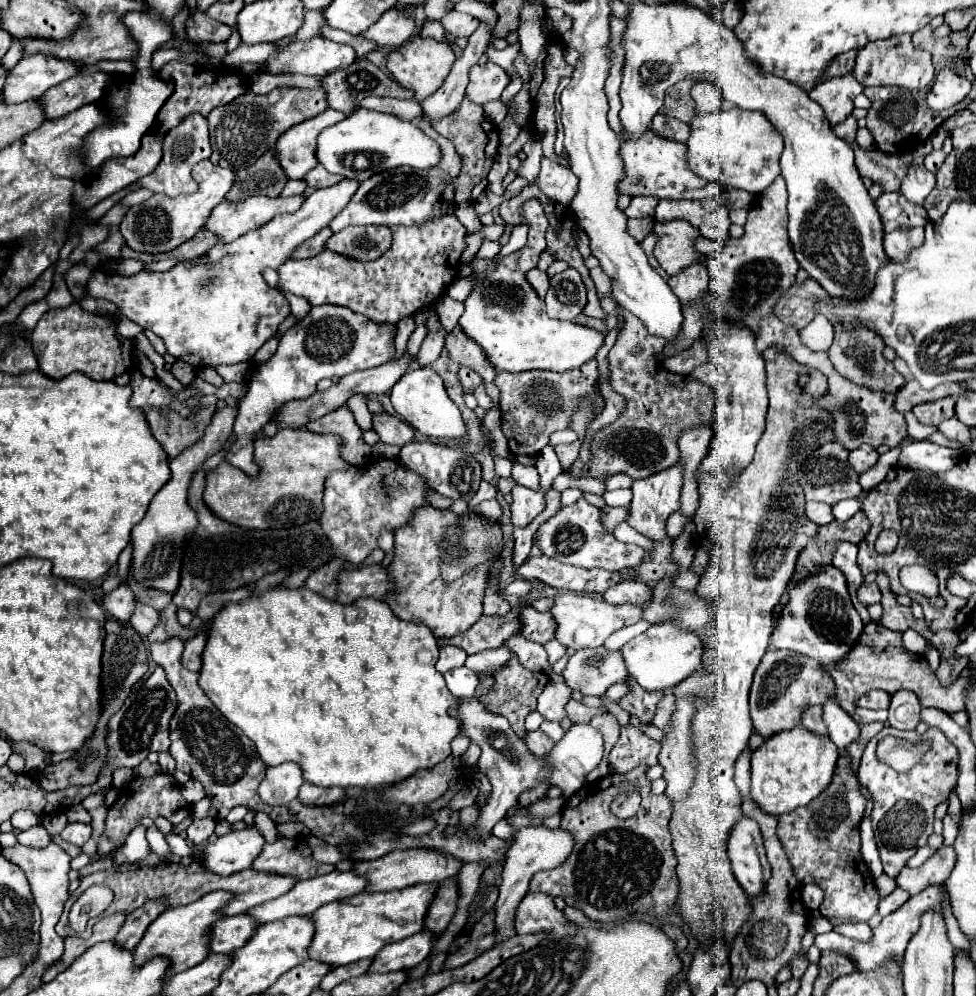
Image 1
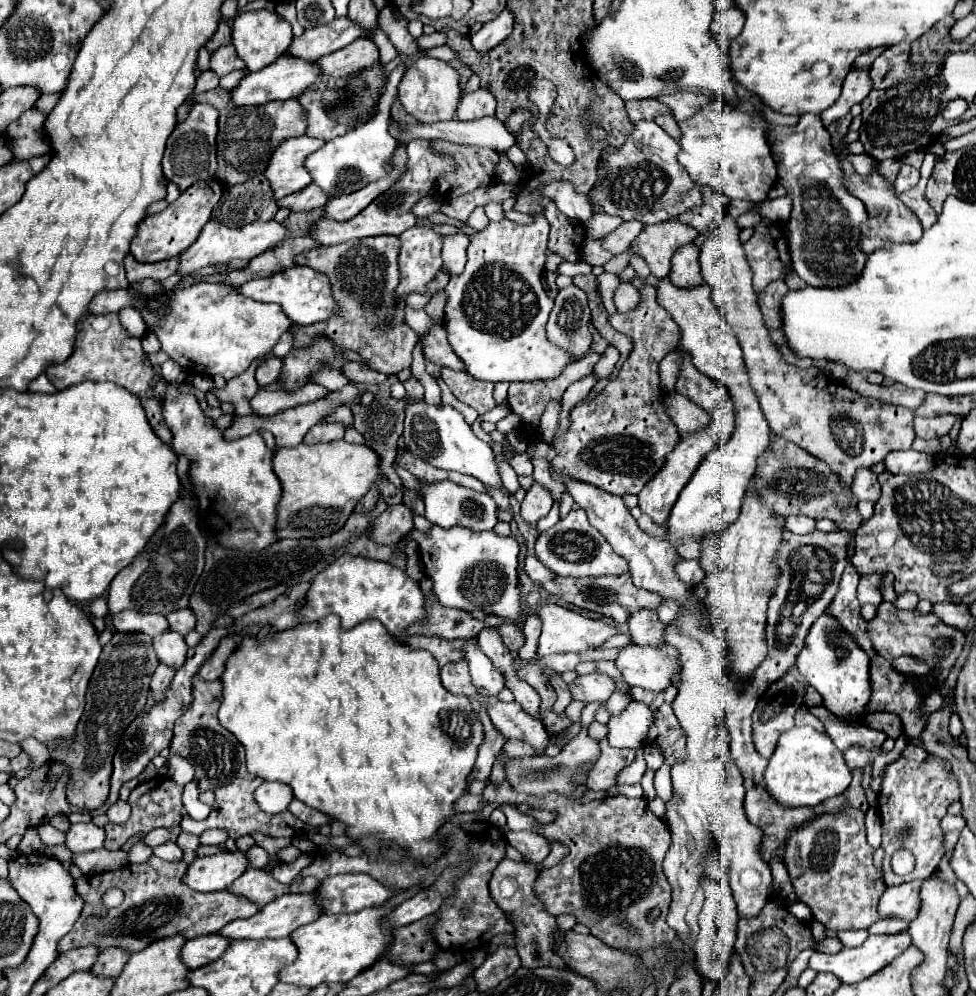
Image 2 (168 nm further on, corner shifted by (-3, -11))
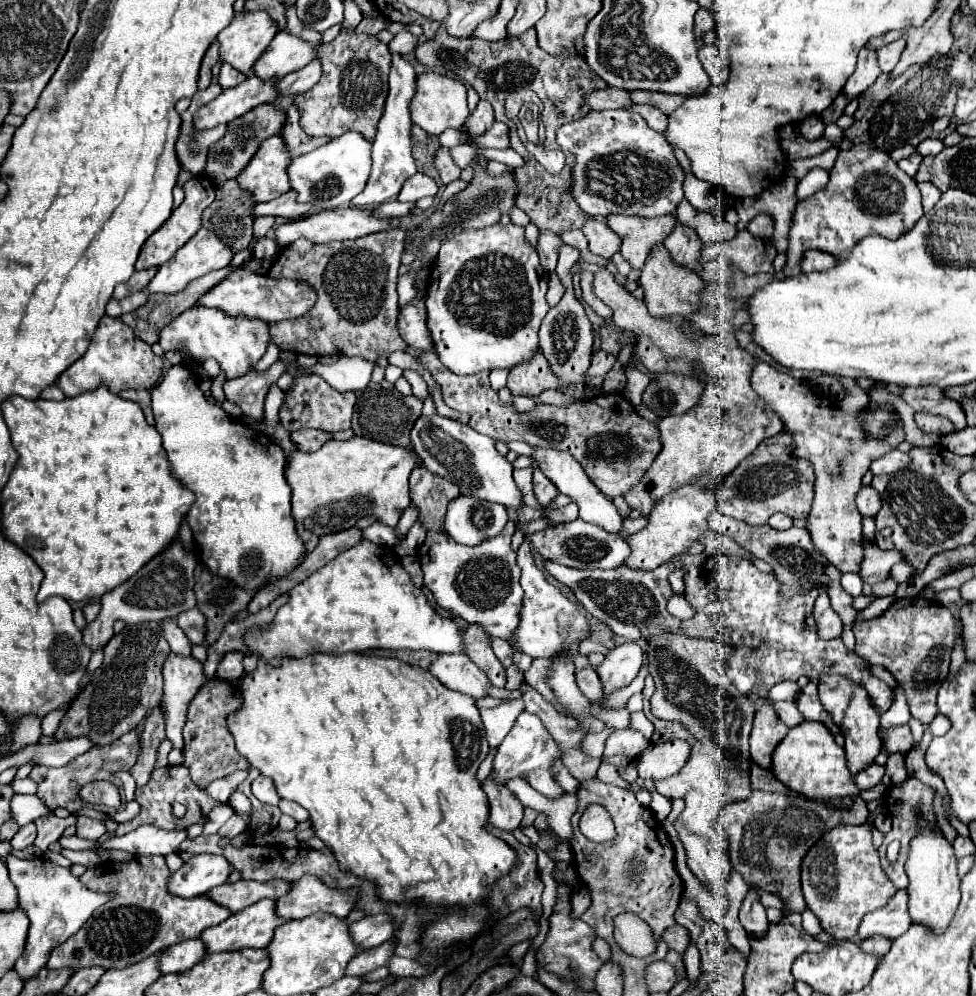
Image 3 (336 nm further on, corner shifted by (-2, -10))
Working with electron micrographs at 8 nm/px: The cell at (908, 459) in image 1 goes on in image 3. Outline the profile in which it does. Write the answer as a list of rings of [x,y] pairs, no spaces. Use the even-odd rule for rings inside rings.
[[[894,449],[890,453],[886,453],[884,457],[876,459],[872,465],[870,465],[870,471],[874,475],[890,475],[890,473],[896,473],[900,469],[906,469],[910,465],[910,455],[900,451],[900,449]]]

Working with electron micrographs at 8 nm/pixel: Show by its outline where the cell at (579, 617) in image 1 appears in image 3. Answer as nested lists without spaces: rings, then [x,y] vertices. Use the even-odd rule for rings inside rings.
[[[522,543],[518,549],[518,565],[522,569],[522,589],[524,589],[524,607],[522,607],[522,621],[514,633],[514,647],[518,647],[522,653],[528,653],[530,657],[546,657],[552,659],[556,655],[562,655],[572,647],[574,643],[580,643],[590,637],[590,623],[586,617],[576,609],[572,601],[568,601],[554,585],[550,585],[542,575],[542,569],[534,565],[534,559],[530,555],[530,543]]]

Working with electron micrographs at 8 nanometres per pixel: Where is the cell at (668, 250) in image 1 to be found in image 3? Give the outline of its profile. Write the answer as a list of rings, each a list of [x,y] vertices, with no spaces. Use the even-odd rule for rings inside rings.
[[[608,217],[608,227],[622,237],[620,253],[624,259],[634,267],[642,269],[648,255],[654,251],[656,245],[664,243],[664,239],[674,231],[676,217]]]

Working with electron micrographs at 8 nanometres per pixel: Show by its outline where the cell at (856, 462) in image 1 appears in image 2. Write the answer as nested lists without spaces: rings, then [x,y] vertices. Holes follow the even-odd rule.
[[[869,468],[857,470],[855,480],[851,484],[851,492],[855,494],[857,500],[869,500],[869,502],[877,502],[879,494],[881,494],[881,486],[877,482],[877,474],[873,474]]]

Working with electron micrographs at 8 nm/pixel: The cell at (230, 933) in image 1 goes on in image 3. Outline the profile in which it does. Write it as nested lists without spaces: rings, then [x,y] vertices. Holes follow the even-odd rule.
[[[190,939],[182,941],[178,945],[172,945],[164,949],[164,955],[160,957],[160,971],[166,973],[178,973],[178,971],[188,971],[196,963],[200,963],[208,955],[206,945],[200,939]]]

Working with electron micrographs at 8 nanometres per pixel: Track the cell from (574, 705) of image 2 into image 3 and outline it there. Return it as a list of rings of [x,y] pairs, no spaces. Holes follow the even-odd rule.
[[[592,702],[591,713],[605,724],[610,723],[610,726],[615,729],[628,728],[630,724],[630,712],[626,707],[614,710],[603,708]]]

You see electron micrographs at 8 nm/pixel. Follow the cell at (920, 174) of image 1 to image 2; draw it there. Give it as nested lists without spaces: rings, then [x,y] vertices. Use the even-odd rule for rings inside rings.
[[[903,164],[901,170],[899,170],[899,176],[897,176],[897,180],[895,180],[897,192],[909,190],[909,188],[915,186],[917,182],[919,182],[919,170],[913,168],[913,166],[909,166],[909,164]]]

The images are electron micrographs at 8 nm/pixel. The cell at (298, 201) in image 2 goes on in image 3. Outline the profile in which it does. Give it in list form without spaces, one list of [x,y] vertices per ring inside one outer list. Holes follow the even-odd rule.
[[[288,191],[284,195],[280,195],[278,199],[272,199],[268,203],[258,203],[256,209],[254,209],[254,215],[260,217],[260,215],[274,215],[274,217],[286,217],[286,219],[300,219],[304,217],[312,205],[306,205],[306,203],[298,203],[296,201],[296,195],[294,191]]]

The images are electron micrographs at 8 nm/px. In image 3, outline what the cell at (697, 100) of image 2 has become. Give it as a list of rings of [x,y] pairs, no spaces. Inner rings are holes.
[[[630,91],[634,103],[646,103],[658,107],[662,113],[672,115],[688,97],[686,95],[668,95],[668,93],[654,93],[654,91]]]

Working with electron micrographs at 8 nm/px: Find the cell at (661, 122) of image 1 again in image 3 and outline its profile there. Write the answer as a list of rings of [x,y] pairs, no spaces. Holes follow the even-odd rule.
[[[634,105],[632,111],[640,113],[654,131],[658,131],[658,133],[664,133],[664,131],[666,131],[668,117],[666,117],[658,107],[652,107],[652,105]]]

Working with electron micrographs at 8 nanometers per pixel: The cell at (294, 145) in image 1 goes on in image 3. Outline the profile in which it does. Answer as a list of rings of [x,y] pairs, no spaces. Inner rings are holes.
[[[274,135],[262,143],[254,161],[236,177],[244,189],[254,193],[254,201],[272,201],[288,193],[290,177],[288,167],[294,155],[280,135]]]

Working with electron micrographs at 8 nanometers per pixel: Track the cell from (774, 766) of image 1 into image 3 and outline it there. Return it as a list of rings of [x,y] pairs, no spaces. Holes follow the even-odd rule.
[[[804,721],[788,731],[772,755],[772,773],[792,793],[806,799],[842,799],[860,793],[846,765],[844,749],[836,745],[834,737],[820,721]]]

